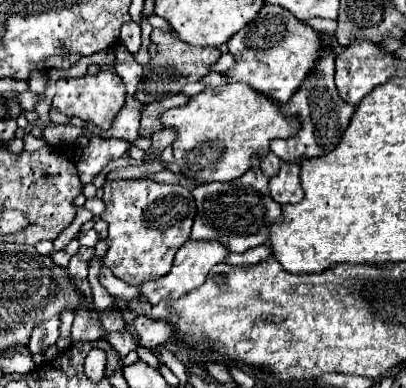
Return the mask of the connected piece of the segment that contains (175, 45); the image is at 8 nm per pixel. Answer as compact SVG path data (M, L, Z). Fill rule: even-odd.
M154 29L150 39L158 45L158 53L144 67L144 75L138 85L136 99L142 101L144 105L148 105L152 101L160 101L168 95L176 95L180 91L180 87L194 83L194 81L200 81L204 75L210 73L212 65L222 55L220 49L208 49L208 47L196 49L194 45L184 45L184 41L180 41L180 37L176 37L176 33L164 33L160 29Z

